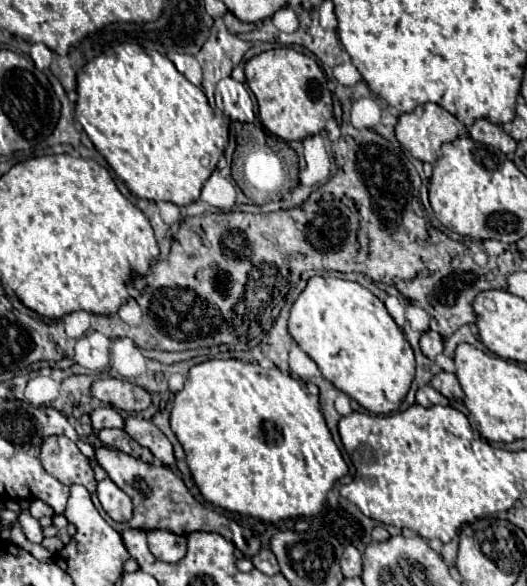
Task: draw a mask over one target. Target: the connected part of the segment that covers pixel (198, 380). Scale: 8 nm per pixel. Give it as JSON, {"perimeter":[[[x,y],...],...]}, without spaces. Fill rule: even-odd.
{"perimeter":[[[225,359],[225,361],[205,361],[199,363],[195,367],[191,367],[187,379],[185,379],[185,387],[175,395],[173,401],[173,411],[171,411],[171,429],[177,435],[179,443],[183,445],[185,451],[185,459],[189,465],[189,471],[193,475],[195,485],[199,487],[201,495],[205,497],[205,501],[213,503],[215,507],[221,507],[225,511],[231,513],[239,513],[239,515],[251,515],[257,517],[265,523],[275,523],[275,521],[283,521],[283,519],[293,519],[293,517],[313,517],[317,515],[327,499],[329,489],[333,487],[333,483],[337,479],[341,479],[343,475],[347,475],[347,463],[341,457],[341,451],[337,449],[327,423],[321,415],[321,407],[319,407],[319,389],[315,383],[305,383],[301,379],[293,379],[289,373],[279,371],[277,367],[273,369],[263,369],[257,363],[245,363],[239,359]]]}

